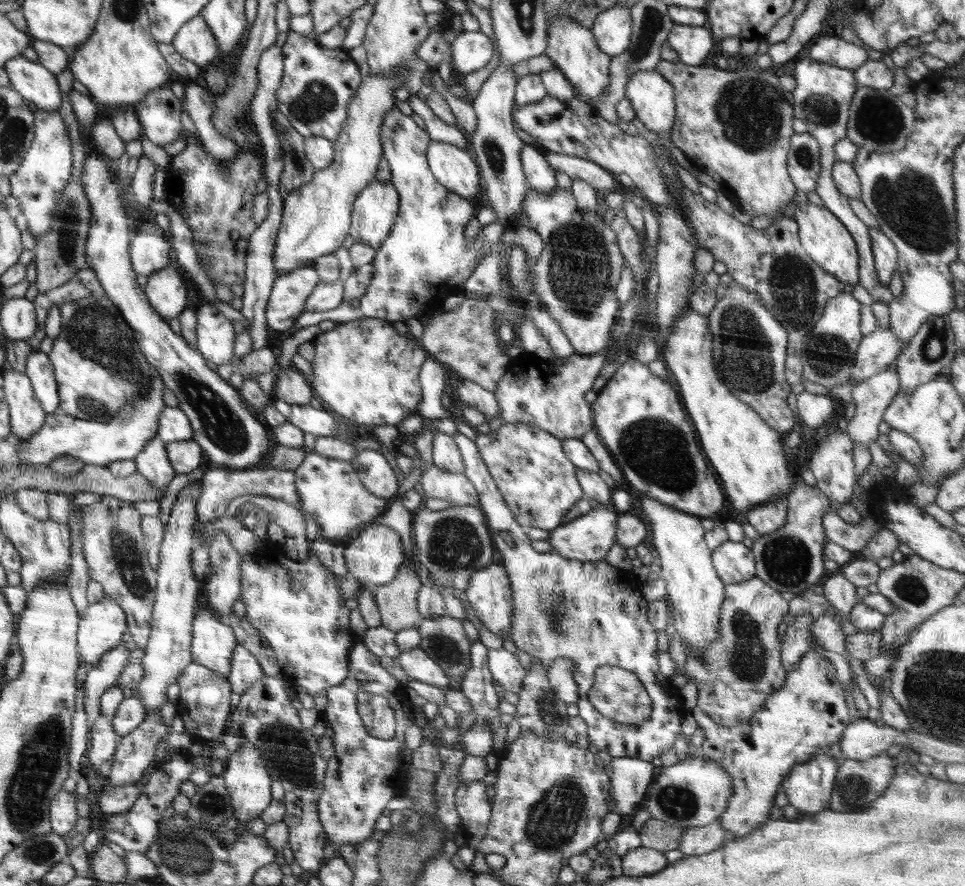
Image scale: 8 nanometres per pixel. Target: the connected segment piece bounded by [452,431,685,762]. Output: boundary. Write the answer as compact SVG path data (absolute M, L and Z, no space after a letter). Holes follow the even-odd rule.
M454 433L458 450L463 456L464 474L472 482L472 486L479 494L479 505L485 514L487 527L491 539L496 544L496 550L502 555L502 565L510 580L512 590L512 628L509 637L514 646L530 655L531 660L539 660L544 668L548 668L557 658L571 658L575 662L573 670L576 685L578 685L579 710L578 716L586 721L589 742L595 744L599 750L608 752L614 758L639 758L651 762L654 756L662 756L673 747L680 730L680 723L685 714L684 702L676 694L677 688L672 685L670 678L662 675L658 669L658 640L657 631L648 621L647 601L643 594L636 592L627 580L627 574L622 569L616 569L603 561L580 561L560 557L557 553L535 552L531 541L527 537L526 529L515 519L513 512L500 494L495 480L491 477L484 464L477 443L468 439L462 433ZM614 665L636 674L640 683L651 698L651 717L642 724L620 723L602 716L588 699L594 683L594 675L599 666Z

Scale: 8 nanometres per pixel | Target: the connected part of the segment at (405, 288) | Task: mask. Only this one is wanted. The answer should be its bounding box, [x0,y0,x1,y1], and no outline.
[279,109,504,340]

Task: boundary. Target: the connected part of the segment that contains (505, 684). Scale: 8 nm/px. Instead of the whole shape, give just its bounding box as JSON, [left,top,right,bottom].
[487,649,529,693]

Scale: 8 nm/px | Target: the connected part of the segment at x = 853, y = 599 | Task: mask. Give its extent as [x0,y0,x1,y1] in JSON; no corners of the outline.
[822,573,859,624]

